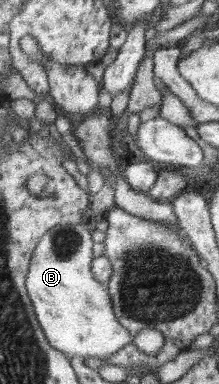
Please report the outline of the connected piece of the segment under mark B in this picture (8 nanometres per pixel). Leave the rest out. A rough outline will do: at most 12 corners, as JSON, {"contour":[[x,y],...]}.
{"contour":[[85,222],[42,236],[26,280],[53,348],[134,343],[94,275]]}

